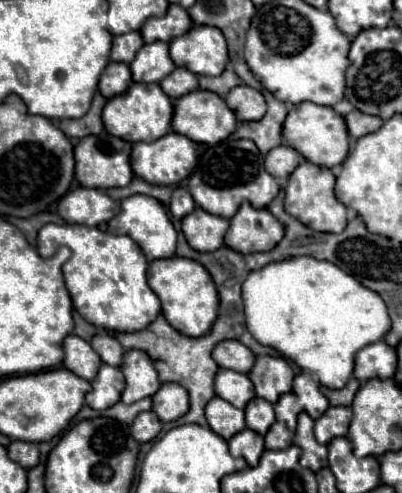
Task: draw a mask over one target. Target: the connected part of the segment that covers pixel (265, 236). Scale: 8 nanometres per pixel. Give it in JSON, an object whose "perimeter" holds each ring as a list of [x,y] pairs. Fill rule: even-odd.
{"perimeter":[[[243,203],[231,219],[225,245],[237,253],[251,255],[271,251],[283,239],[283,225],[269,209],[253,209]]]}

